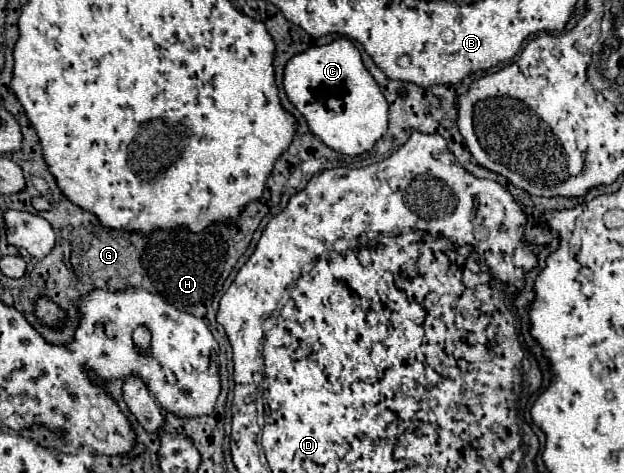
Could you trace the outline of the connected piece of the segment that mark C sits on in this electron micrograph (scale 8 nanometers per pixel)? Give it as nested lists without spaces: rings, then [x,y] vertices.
[[[337,38],[325,46],[313,46],[289,60],[283,88],[293,106],[305,116],[311,132],[331,150],[357,156],[373,148],[387,132],[389,104],[377,82],[361,64],[361,54],[347,38]]]

